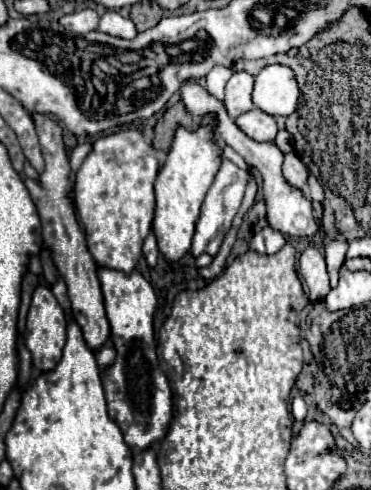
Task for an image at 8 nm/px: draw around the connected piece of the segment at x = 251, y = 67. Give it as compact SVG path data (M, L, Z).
M273 56L258 60L241 59L237 61L237 63L235 64L235 68L237 71L246 71L246 73L250 73L250 75L258 75L258 71L260 71L262 67L266 67L266 65L270 65L272 63L271 58L276 58L276 57Z

